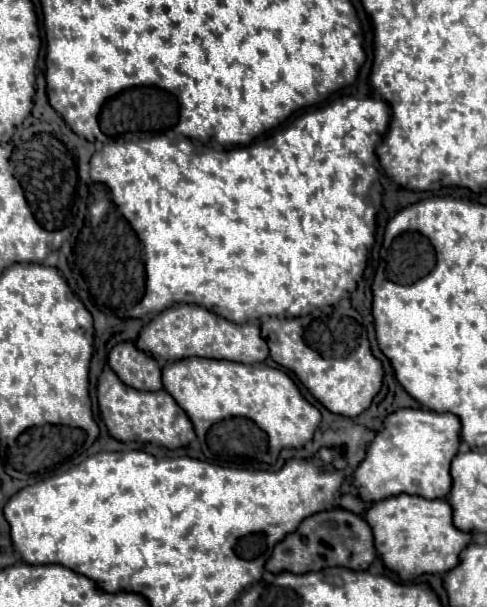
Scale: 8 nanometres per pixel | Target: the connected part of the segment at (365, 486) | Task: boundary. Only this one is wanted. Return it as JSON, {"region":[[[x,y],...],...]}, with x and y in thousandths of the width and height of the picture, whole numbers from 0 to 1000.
{"region":[[[819,674],[795,684],[786,707],[754,736],[745,763],[729,776],[737,819],[782,825],[819,812],[864,815],[873,822],[914,822],[926,812],[922,766],[947,733],[947,694],[930,680],[881,674]]]}

